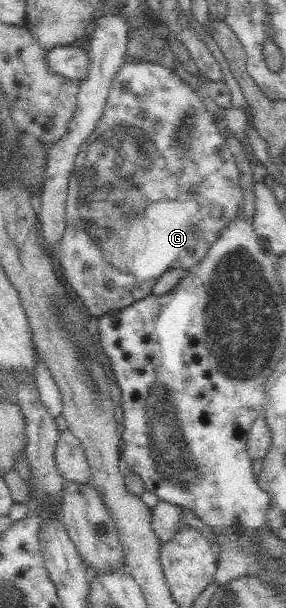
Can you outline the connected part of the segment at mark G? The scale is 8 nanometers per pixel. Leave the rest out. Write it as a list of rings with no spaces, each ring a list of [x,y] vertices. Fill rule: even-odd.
[[[129,58],[123,65],[122,70],[117,74],[117,77],[115,77],[106,101],[103,115],[99,118],[91,135],[83,141],[83,145],[81,145],[79,153],[76,155],[74,167],[68,179],[66,228],[59,245],[57,245],[56,264],[59,267],[61,266],[63,277],[67,279],[67,285],[71,289],[74,301],[80,305],[88,319],[92,317],[99,319],[103,315],[111,314],[147,297],[147,295],[151,295],[156,281],[167,270],[181,269],[185,273],[189,273],[204,260],[207,250],[219,239],[227,226],[240,215],[238,214],[239,205],[241,205],[241,199],[243,199],[241,181],[239,180],[241,179],[241,173],[239,173],[235,157],[229,150],[229,145],[227,145],[226,133],[223,127],[214,122],[216,116],[212,114],[209,103],[198,97],[197,93],[170,69],[161,65],[153,65],[153,63],[148,63],[147,61]],[[139,223],[147,225],[149,235],[135,235],[135,233],[141,233],[141,231],[133,231],[133,229],[141,229],[141,227],[137,227]],[[126,233],[129,233],[129,239],[133,243],[135,243],[135,237],[149,237],[151,243],[155,243],[151,247],[157,247],[157,253],[153,253],[151,257],[137,257],[135,259],[135,269],[130,273],[126,271],[121,261],[121,249],[125,242],[124,235]]]

